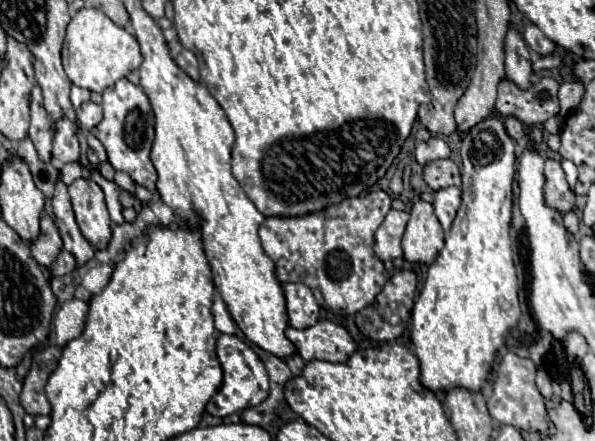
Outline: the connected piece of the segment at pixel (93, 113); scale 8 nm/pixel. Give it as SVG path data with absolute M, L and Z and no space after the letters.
M84 102L78 110L76 110L76 116L82 124L82 128L86 130L92 130L100 120L102 120L102 108L94 102Z

